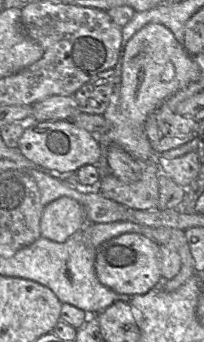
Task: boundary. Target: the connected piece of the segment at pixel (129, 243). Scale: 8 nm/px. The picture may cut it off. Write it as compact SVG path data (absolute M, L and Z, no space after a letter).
M125 233L114 237L98 249L95 271L99 281L118 294L146 294L164 281L160 266L160 245L138 233Z

